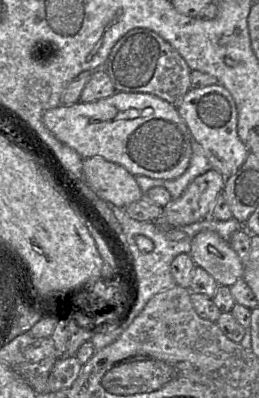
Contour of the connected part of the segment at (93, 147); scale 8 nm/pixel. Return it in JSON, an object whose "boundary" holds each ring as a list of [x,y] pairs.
{"boundary":[[[116,91],[112,96],[93,102],[77,102],[49,109],[43,122],[52,134],[74,149],[81,157],[101,156],[117,163],[132,175],[171,180],[181,176],[188,168],[192,156],[192,136],[178,110],[169,102],[149,93]]]}

